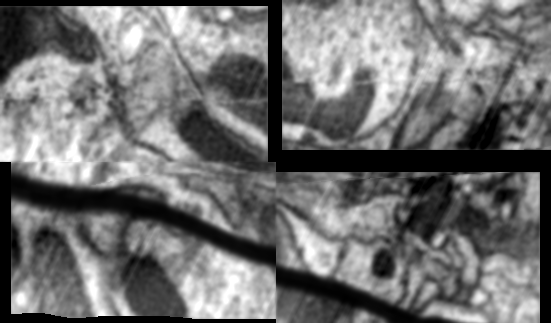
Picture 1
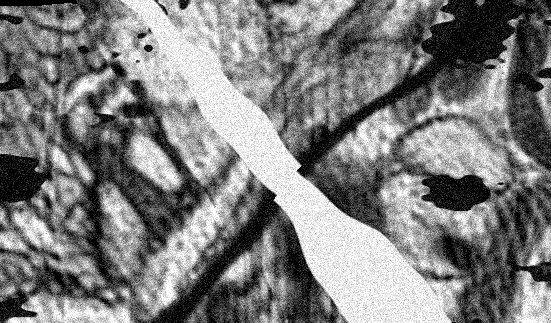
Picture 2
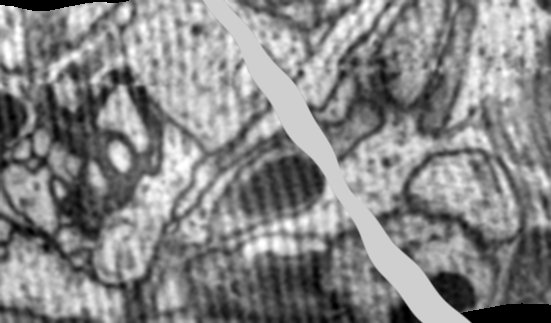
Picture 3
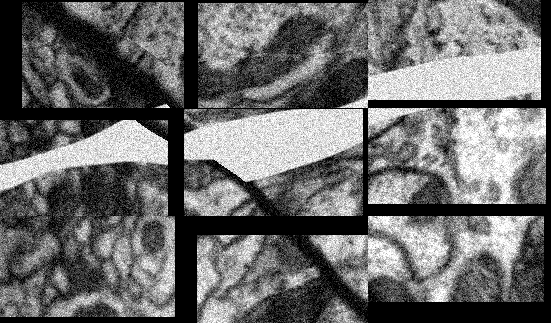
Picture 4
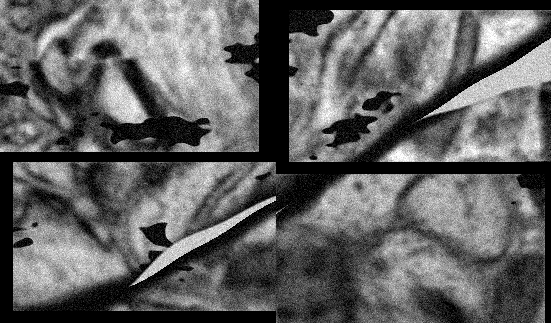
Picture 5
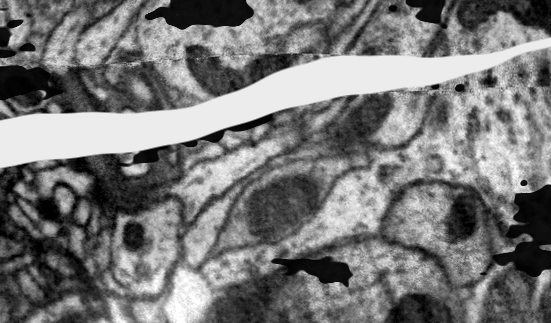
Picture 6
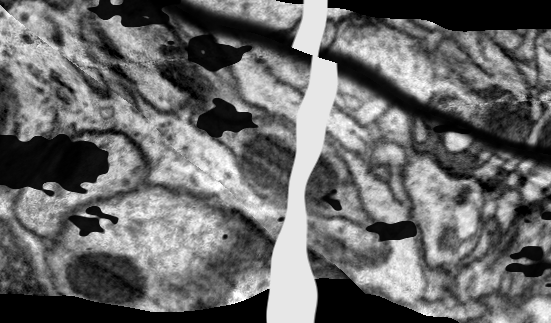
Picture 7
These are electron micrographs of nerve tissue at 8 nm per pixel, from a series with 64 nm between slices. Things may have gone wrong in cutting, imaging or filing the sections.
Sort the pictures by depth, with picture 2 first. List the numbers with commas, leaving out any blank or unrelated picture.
2, 5, 3, 7, 6, 4, 1

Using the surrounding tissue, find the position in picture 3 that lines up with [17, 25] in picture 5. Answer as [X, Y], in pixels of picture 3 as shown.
[30, 52]

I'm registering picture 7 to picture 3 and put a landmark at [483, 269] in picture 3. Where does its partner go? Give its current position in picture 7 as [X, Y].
[48, 250]

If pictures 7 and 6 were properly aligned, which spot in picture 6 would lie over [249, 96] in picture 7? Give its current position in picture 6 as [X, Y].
[311, 128]

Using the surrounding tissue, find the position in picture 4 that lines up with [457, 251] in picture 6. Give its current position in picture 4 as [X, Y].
[425, 233]

